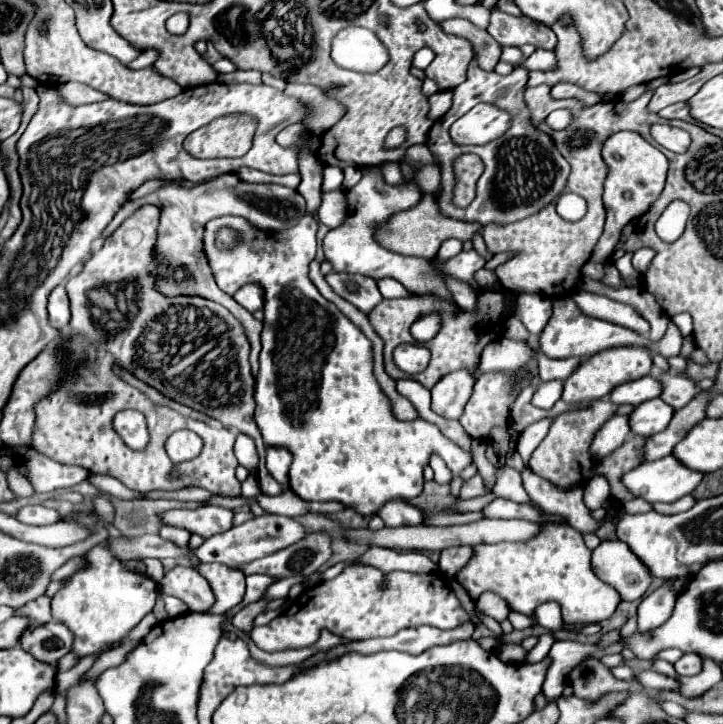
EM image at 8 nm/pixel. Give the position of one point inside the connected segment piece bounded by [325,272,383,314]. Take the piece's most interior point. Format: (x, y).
(361, 291)

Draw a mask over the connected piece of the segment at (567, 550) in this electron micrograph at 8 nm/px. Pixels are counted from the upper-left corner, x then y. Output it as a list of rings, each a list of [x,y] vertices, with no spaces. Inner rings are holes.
[[[543,524],[543,534],[531,542],[501,542],[501,544],[479,544],[473,548],[475,556],[471,562],[457,574],[457,582],[469,592],[473,600],[479,598],[485,590],[491,590],[499,594],[503,600],[507,600],[509,608],[527,616],[533,616],[533,610],[547,602],[555,600],[561,606],[563,622],[565,624],[593,624],[607,620],[617,604],[621,602],[617,590],[613,586],[607,586],[603,580],[599,580],[591,568],[591,550],[585,546],[581,532],[573,530],[569,524]]]

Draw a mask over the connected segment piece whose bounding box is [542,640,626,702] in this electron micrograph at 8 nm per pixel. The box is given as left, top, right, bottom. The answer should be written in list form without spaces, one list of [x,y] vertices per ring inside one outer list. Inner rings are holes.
[[[555,640],[551,648],[552,663],[547,670],[546,679],[542,686],[542,692],[549,702],[557,700],[561,696],[561,688],[565,688],[566,676],[579,660],[583,662],[589,656],[601,658],[605,654],[615,654],[625,650],[623,644],[613,644],[609,648],[597,648],[595,644],[581,644],[573,640]]]

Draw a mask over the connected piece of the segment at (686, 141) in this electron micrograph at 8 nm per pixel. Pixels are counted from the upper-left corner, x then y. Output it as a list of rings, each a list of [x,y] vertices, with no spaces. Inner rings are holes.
[[[655,124],[651,128],[651,136],[661,144],[661,146],[667,148],[667,150],[676,153],[685,153],[689,144],[691,144],[691,136],[677,127],[669,126],[668,124]]]

